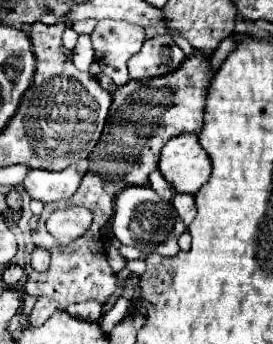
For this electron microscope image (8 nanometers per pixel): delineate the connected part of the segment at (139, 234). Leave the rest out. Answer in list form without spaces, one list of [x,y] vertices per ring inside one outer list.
[[[141,186],[141,188],[125,188],[121,194],[117,194],[115,200],[115,214],[111,222],[113,234],[121,244],[135,246],[143,250],[145,254],[157,252],[161,256],[175,256],[179,252],[177,238],[187,232],[183,220],[179,218],[177,210],[169,200],[163,200],[153,188]]]

